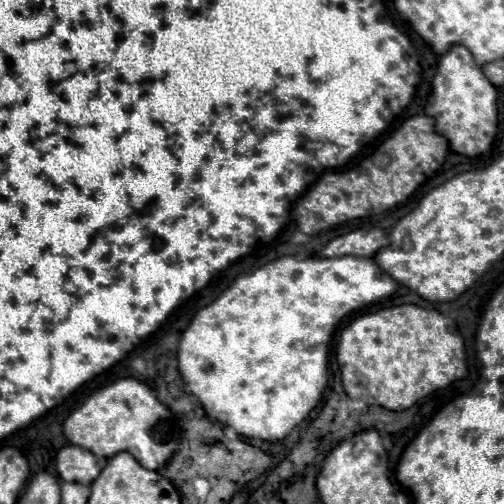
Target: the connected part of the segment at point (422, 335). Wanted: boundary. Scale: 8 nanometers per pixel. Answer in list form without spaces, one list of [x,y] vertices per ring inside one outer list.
[[[414,304],[384,308],[350,322],[340,334],[336,358],[350,398],[394,412],[408,410],[420,398],[468,374],[464,340],[456,322],[438,310],[424,310]]]

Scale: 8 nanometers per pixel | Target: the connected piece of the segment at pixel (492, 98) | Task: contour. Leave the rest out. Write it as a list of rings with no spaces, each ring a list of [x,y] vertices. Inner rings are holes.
[[[452,46],[440,58],[438,72],[432,82],[432,100],[428,100],[424,112],[436,120],[436,132],[448,138],[454,152],[474,158],[492,146],[498,130],[496,88],[488,82],[482,68],[474,62],[468,48]]]

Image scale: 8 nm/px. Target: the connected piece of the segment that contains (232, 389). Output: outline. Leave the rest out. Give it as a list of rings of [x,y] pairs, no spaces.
[[[284,256],[284,258],[278,258],[274,262],[268,262],[266,266],[258,268],[250,274],[242,274],[212,304],[198,310],[198,314],[192,318],[190,326],[182,334],[182,340],[180,340],[180,346],[178,346],[178,370],[182,374],[186,392],[198,398],[198,402],[202,404],[202,408],[206,410],[210,420],[214,420],[222,426],[234,428],[236,434],[240,434],[244,438],[260,438],[260,440],[270,440],[270,442],[284,440],[290,434],[290,430],[294,426],[298,426],[310,414],[310,410],[322,400],[322,394],[324,394],[326,384],[328,384],[326,362],[328,362],[328,342],[332,338],[332,330],[338,326],[338,322],[346,314],[350,314],[354,310],[360,310],[360,308],[364,308],[372,302],[378,302],[382,298],[388,298],[396,288],[398,288],[398,284],[384,270],[380,270],[372,258],[358,258],[358,256],[304,258],[304,260],[298,260],[294,256]]]

